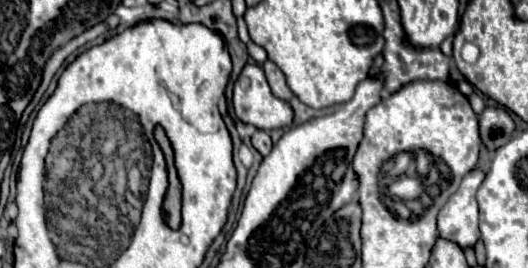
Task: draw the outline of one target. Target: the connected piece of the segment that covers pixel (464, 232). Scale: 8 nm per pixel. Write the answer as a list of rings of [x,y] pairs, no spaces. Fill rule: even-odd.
[[[480,169],[470,171],[462,179],[458,191],[450,195],[450,199],[440,209],[440,215],[438,215],[440,237],[446,237],[458,243],[462,249],[466,249],[468,245],[474,245],[480,239],[476,189],[484,181],[484,177],[486,173]]]

